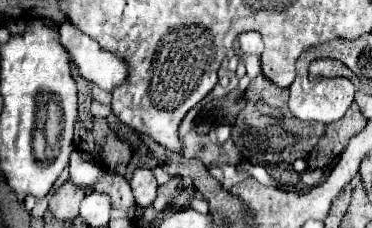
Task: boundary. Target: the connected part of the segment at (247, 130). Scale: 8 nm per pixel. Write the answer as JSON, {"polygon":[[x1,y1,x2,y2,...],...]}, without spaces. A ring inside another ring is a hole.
{"polygon":[[260,74,258,78,254,78,250,82,250,86,244,94,244,100,246,100,246,106,238,114,236,122,232,124,232,140,244,158,262,154,266,160,290,164,296,158,300,158,300,156,306,158,312,152,324,126,318,122,302,122,302,120,294,118,286,106,286,100,288,100,286,88,272,84,268,78,264,78],[276,150,280,150,280,152,276,154]]}

